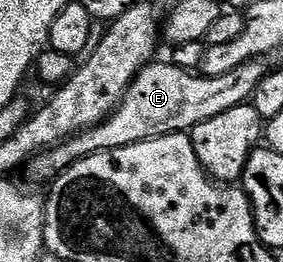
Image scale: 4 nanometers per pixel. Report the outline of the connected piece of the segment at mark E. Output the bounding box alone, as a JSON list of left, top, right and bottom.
[25,59,265,181]

